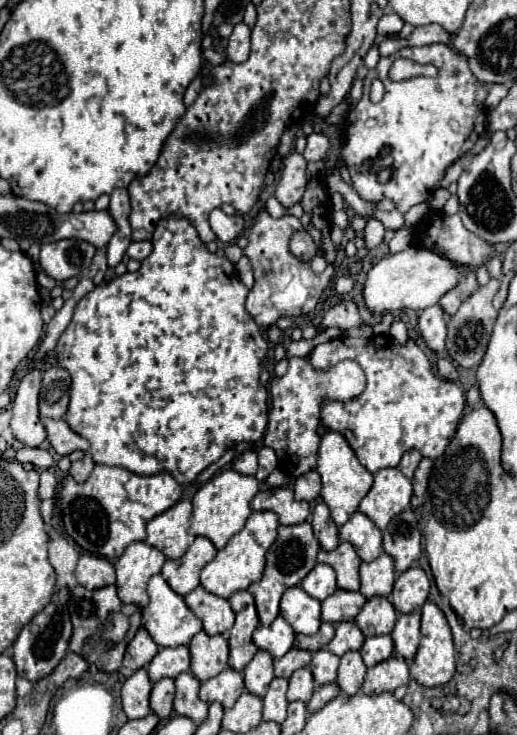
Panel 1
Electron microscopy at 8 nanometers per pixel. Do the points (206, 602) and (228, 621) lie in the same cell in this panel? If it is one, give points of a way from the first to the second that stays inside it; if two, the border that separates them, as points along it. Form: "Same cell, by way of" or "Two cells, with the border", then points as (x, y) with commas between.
Same cell, by way of (226, 612)

